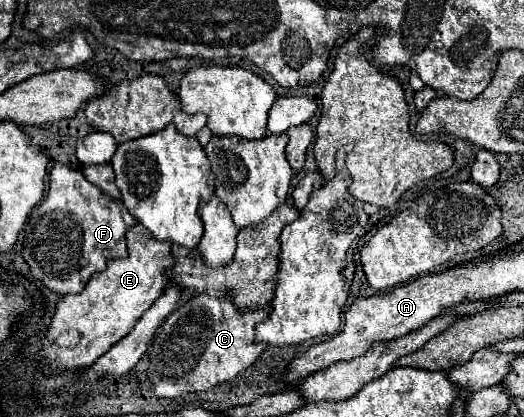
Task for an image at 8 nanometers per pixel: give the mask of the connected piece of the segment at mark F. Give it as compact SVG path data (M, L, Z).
M55 165L49 175L49 191L47 197L37 205L31 215L25 221L23 227L23 259L31 267L31 273L35 279L43 281L49 289L67 295L67 293L77 293L71 291L71 287L83 287L93 273L99 273L105 269L109 259L115 257L125 257L127 247L125 247L125 231L133 227L137 221L131 217L125 209L125 205L119 201L121 193L115 185L115 173L111 165L87 165L81 169L71 169L67 165Z

